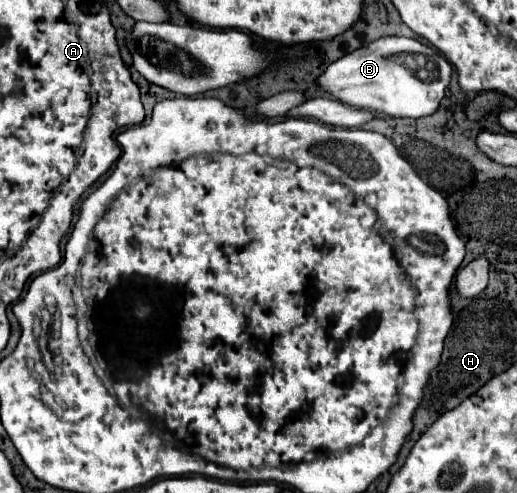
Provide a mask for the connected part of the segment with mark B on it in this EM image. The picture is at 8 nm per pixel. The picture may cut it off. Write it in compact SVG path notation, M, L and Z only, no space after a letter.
M387 36L329 64L317 78L317 86L353 108L365 108L393 118L421 118L429 116L439 106L445 88L449 86L451 72L453 68L447 58L433 46L413 38Z

